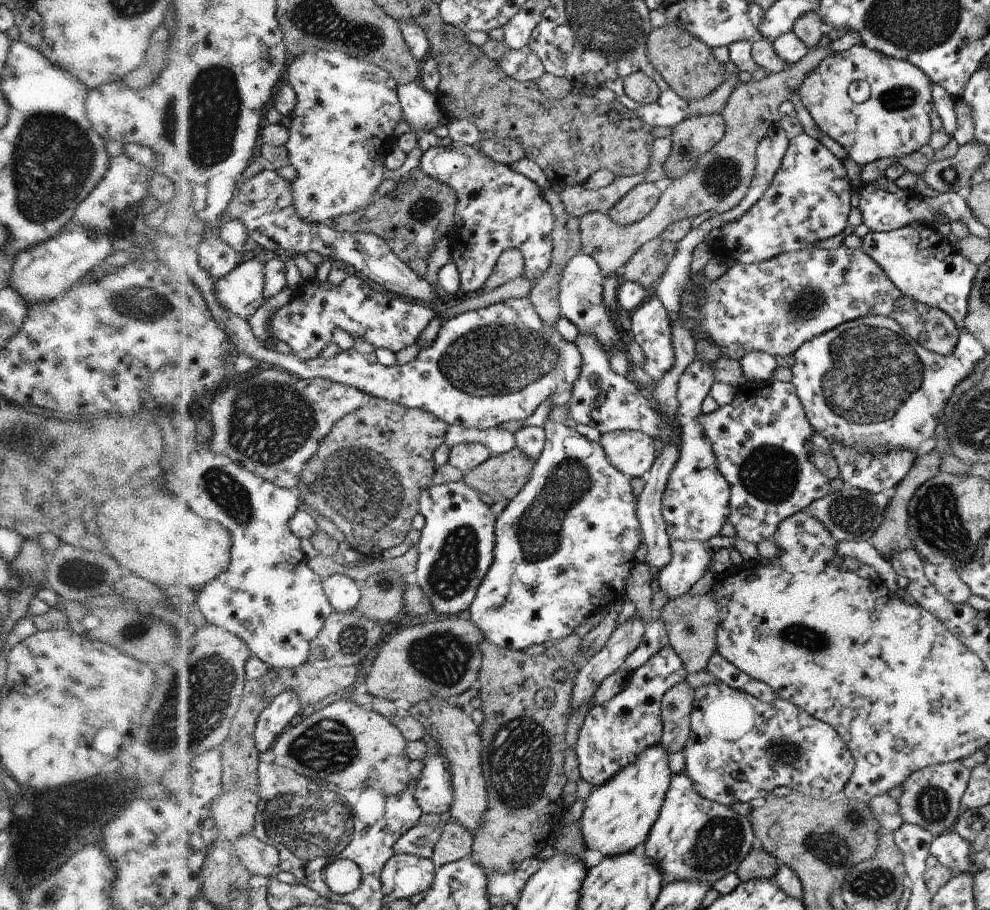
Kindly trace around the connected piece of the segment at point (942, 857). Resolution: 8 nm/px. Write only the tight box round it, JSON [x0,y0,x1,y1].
[929,831,973,875]

